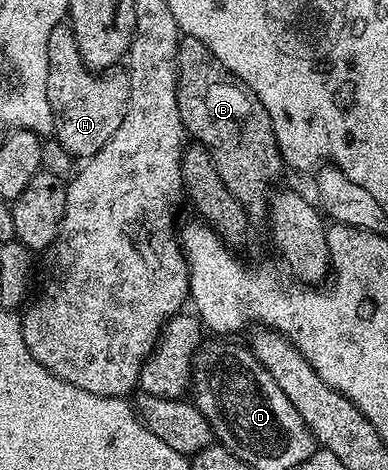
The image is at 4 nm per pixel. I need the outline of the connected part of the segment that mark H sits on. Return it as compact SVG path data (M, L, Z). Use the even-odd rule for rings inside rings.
M67 22L59 24L49 34L47 53L51 67L49 99L57 117L54 139L59 139L60 146L71 156L93 156L113 138L127 114L131 96L128 73L123 70L114 74L92 72L79 56L75 35Z

